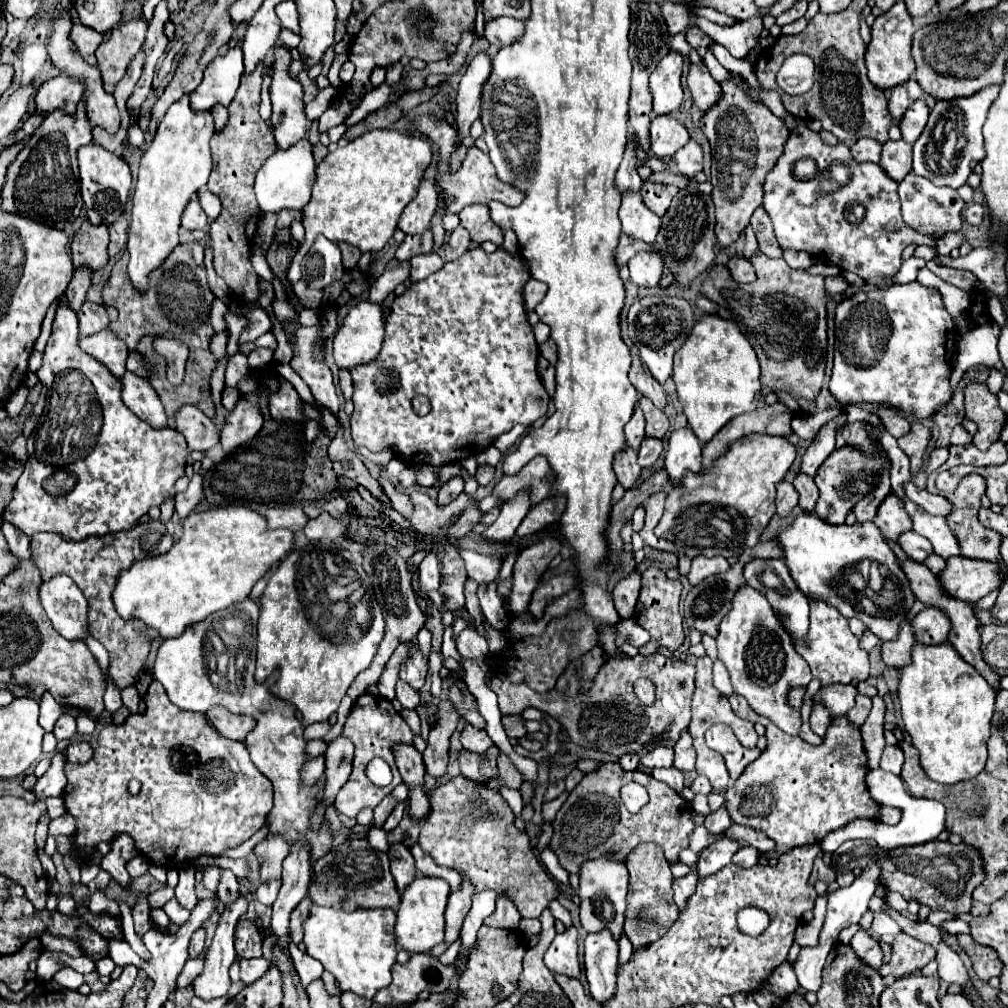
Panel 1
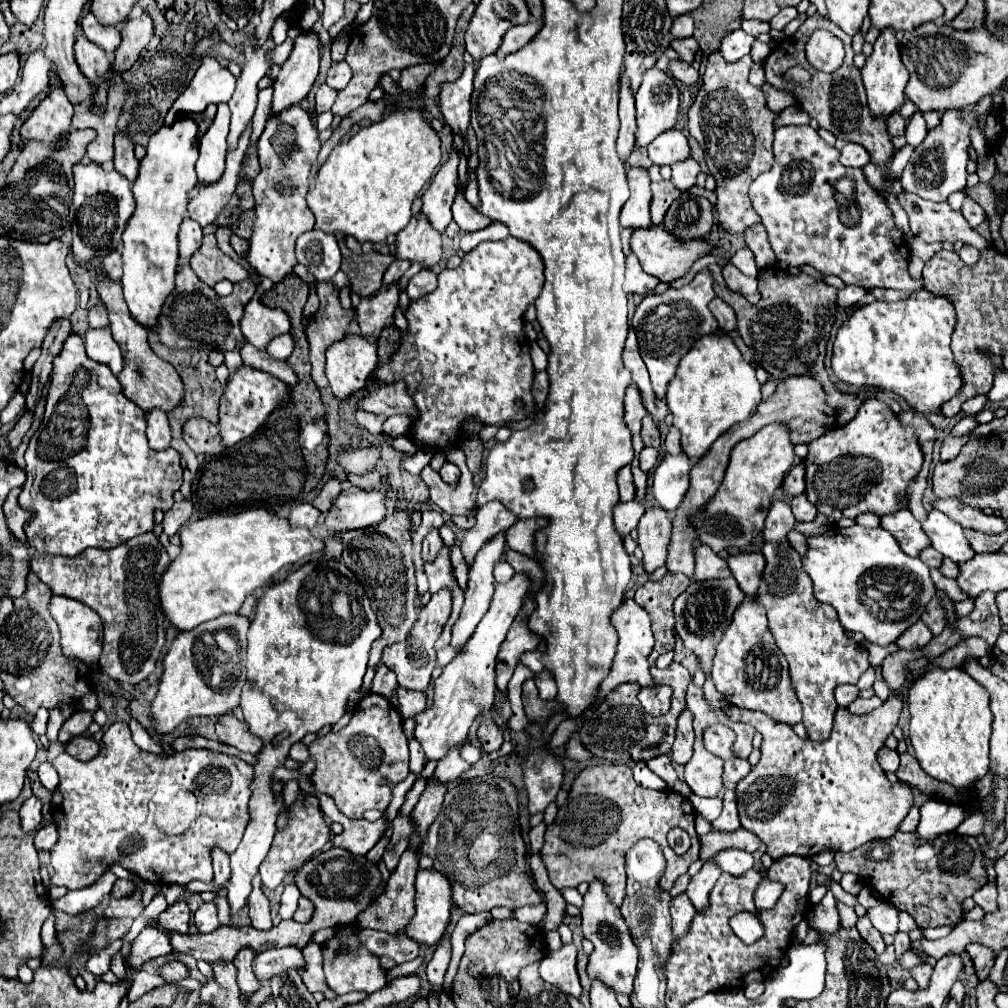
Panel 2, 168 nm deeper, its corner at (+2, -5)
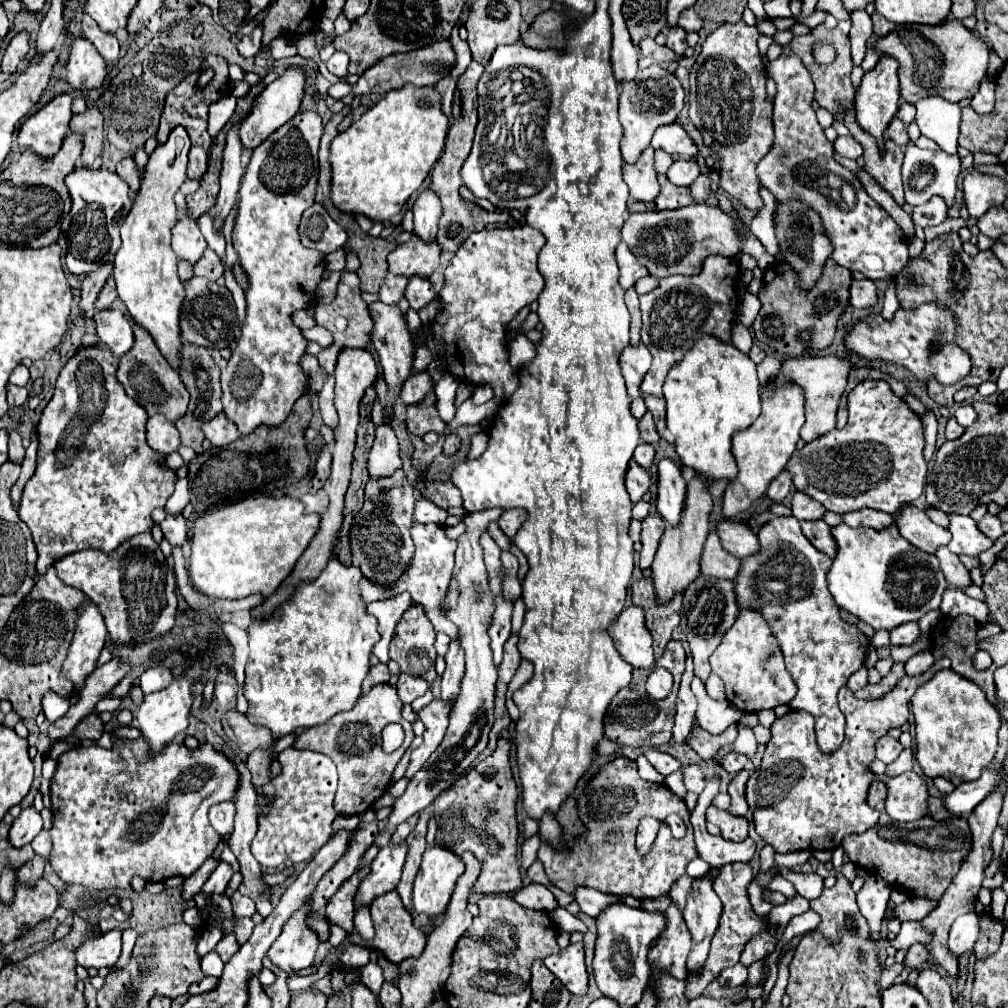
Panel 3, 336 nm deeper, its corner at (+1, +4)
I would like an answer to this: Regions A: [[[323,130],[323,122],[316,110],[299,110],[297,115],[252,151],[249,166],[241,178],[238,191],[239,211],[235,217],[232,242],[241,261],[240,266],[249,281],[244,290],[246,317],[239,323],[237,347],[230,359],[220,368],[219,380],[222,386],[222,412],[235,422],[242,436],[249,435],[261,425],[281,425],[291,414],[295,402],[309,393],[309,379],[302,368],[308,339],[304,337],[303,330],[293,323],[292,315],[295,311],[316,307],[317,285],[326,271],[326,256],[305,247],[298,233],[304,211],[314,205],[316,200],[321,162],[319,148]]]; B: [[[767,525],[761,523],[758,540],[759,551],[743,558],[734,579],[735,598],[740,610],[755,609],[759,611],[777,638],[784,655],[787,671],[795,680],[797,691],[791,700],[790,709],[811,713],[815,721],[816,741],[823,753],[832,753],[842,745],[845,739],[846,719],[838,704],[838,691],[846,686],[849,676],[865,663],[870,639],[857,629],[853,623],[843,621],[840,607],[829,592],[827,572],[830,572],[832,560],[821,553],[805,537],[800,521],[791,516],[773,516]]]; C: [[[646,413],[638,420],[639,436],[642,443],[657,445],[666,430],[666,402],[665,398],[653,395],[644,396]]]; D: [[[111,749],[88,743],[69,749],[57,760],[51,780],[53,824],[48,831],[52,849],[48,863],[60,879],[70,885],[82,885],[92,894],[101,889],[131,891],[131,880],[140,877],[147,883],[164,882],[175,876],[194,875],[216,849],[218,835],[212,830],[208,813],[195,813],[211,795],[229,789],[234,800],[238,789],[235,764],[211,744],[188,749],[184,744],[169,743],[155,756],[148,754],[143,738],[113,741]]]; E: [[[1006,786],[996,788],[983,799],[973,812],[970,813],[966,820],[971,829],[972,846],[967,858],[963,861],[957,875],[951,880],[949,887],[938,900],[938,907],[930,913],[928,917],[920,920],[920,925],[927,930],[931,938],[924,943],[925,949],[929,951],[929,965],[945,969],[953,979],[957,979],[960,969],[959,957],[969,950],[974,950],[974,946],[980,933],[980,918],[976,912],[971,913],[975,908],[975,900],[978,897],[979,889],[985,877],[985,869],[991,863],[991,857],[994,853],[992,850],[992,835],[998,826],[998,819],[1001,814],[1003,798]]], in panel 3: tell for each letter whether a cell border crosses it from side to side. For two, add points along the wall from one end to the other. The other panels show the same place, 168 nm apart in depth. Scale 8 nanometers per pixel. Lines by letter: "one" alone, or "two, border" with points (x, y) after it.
A: one
B: one
C: two, border (646, 410), (649, 411), (656, 432), (660, 436)
D: one
E: two, border (970, 912), (967, 911), (961, 914), (951, 924), (949, 929), (947, 945), (958, 957)

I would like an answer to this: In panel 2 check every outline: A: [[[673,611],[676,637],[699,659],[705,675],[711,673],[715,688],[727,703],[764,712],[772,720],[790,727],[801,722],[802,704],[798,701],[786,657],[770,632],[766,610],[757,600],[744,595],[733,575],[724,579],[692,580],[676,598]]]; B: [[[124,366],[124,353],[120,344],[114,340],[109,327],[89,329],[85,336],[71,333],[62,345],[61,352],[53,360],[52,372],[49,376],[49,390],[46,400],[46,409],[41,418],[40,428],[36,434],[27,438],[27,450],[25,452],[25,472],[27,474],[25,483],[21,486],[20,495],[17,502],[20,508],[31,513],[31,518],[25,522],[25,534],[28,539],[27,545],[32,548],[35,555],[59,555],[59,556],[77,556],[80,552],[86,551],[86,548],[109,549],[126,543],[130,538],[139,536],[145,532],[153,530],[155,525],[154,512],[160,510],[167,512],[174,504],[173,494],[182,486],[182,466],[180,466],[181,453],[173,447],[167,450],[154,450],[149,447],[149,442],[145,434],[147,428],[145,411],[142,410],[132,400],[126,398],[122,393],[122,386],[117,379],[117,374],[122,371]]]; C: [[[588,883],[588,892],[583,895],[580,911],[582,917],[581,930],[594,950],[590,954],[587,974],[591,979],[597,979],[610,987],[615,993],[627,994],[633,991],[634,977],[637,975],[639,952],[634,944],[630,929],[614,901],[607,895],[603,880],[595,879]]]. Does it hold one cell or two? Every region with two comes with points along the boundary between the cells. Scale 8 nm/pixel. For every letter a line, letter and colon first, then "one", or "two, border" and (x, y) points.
A: two, border (748, 599), (733, 612), (731, 622), (721, 634), (715, 647), (711, 672)
B: two, border (83, 337), (82, 340), (86, 353), (95, 361), (103, 363), (116, 375)
C: one

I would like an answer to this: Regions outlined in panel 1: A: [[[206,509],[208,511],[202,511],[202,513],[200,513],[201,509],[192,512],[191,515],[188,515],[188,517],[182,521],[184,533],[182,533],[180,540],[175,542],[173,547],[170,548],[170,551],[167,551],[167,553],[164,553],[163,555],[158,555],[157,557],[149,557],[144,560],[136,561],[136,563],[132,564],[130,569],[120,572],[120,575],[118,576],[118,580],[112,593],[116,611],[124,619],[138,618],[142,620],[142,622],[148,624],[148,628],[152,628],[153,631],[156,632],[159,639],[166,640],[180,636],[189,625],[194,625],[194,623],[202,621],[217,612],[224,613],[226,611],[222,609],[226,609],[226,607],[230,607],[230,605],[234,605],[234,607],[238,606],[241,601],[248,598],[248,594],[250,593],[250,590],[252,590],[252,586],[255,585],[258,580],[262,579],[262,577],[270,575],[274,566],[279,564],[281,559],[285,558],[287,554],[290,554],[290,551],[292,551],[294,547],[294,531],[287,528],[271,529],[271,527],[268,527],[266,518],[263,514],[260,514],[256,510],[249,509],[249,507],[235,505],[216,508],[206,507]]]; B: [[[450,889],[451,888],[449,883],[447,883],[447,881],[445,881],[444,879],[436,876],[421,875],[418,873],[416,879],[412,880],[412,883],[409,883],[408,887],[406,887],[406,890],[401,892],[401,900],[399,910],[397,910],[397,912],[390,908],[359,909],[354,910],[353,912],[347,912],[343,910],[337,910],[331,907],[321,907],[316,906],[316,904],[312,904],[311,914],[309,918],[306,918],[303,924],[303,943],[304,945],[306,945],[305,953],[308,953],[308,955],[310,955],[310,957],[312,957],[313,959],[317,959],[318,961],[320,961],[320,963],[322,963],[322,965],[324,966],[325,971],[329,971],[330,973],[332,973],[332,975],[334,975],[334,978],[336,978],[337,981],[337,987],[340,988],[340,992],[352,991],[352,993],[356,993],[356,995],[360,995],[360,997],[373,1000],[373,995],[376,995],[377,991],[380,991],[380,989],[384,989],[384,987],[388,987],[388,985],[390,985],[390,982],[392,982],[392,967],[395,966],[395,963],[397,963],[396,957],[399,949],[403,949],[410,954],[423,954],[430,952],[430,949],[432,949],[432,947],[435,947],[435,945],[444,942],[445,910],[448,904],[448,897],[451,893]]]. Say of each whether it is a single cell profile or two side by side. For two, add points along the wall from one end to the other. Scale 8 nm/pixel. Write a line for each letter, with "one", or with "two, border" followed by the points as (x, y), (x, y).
A: one
B: two, border (397, 912), (394, 938), (395, 943), (400, 948)

